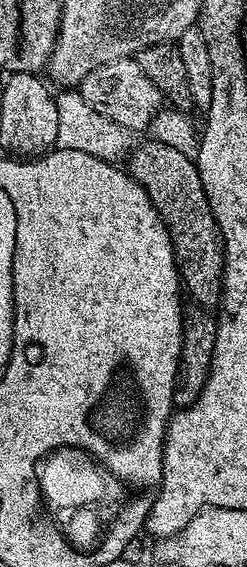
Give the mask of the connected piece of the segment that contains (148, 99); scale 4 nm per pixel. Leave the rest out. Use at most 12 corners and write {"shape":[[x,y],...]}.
{"shape":[[132,57],[90,71],[78,92],[98,115],[147,130],[158,87]]}

